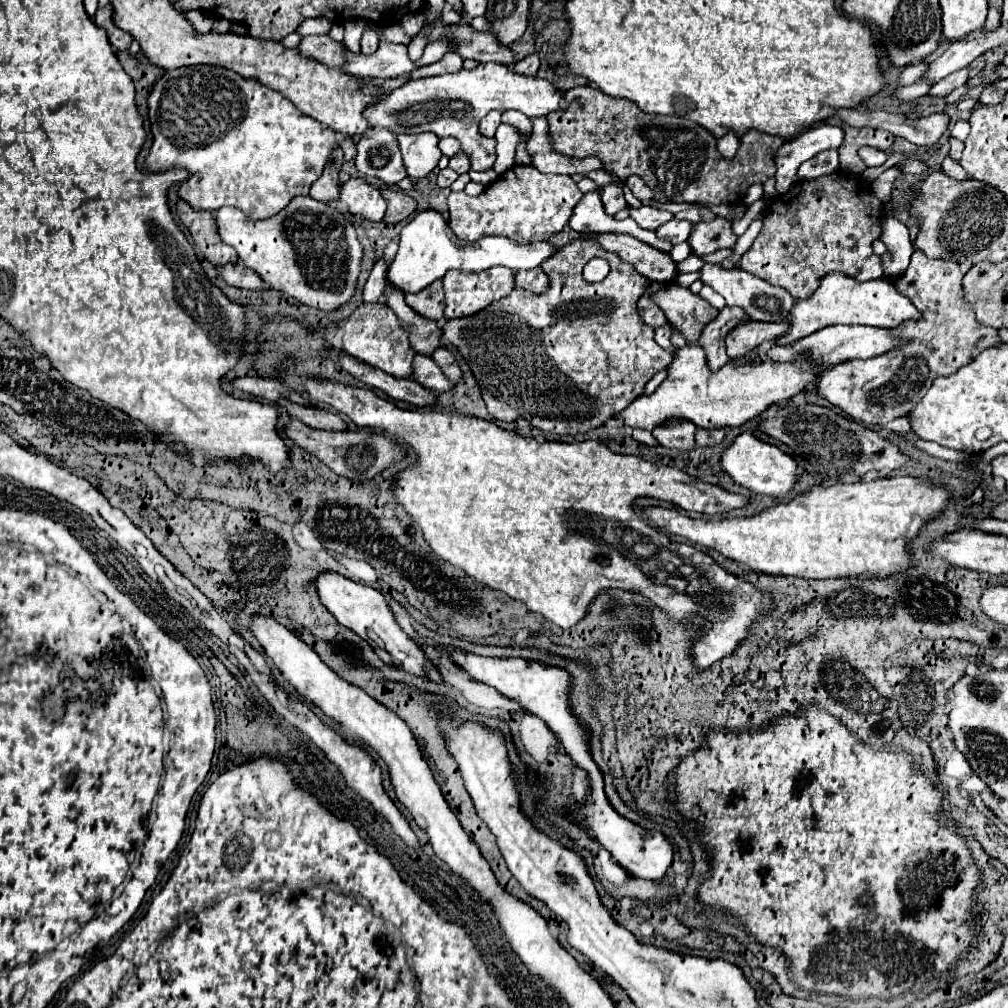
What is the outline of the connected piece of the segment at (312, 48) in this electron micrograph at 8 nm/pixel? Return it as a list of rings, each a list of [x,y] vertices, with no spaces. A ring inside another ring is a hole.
[[[304,36],[298,44],[298,52],[304,58],[312,58],[326,66],[342,66],[342,44],[330,36]]]

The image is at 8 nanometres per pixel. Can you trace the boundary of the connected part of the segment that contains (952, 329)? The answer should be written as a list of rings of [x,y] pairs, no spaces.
[[[916,250],[912,254],[908,270],[894,282],[894,286],[898,288],[900,294],[908,296],[912,300],[912,304],[918,308],[918,312],[922,314],[920,320],[906,320],[900,326],[888,330],[892,336],[902,338],[904,344],[898,348],[892,348],[890,352],[886,352],[882,356],[874,356],[868,360],[846,360],[846,362],[834,364],[830,368],[824,368],[818,376],[818,384],[816,384],[820,398],[838,406],[844,414],[848,414],[852,420],[856,420],[860,424],[864,422],[864,424],[882,426],[898,416],[908,416],[914,410],[914,406],[924,398],[924,394],[928,392],[934,378],[954,374],[960,366],[974,360],[982,350],[986,350],[994,344],[1000,344],[996,330],[978,324],[978,320],[974,318],[974,312],[964,302],[962,272],[960,272],[958,264],[946,262],[946,260],[932,260],[924,252]]]

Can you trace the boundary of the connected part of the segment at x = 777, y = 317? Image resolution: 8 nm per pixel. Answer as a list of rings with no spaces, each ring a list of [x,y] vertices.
[[[704,264],[700,280],[704,284],[712,286],[718,294],[722,294],[728,306],[742,308],[752,320],[760,320],[760,322],[784,322],[788,312],[790,312],[790,308],[792,308],[792,304],[794,304],[794,298],[784,288],[772,286],[766,280],[762,280],[756,274],[746,272],[742,268],[726,270],[726,268],[718,266],[718,264]]]

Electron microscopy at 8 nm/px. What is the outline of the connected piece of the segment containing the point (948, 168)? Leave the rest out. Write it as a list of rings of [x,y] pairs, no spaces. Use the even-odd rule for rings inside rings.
[[[948,154],[948,156],[944,158],[944,162],[942,162],[942,170],[944,170],[948,176],[954,176],[956,180],[966,178],[966,172],[964,172],[964,168],[960,166],[960,162],[954,160],[950,154]]]

